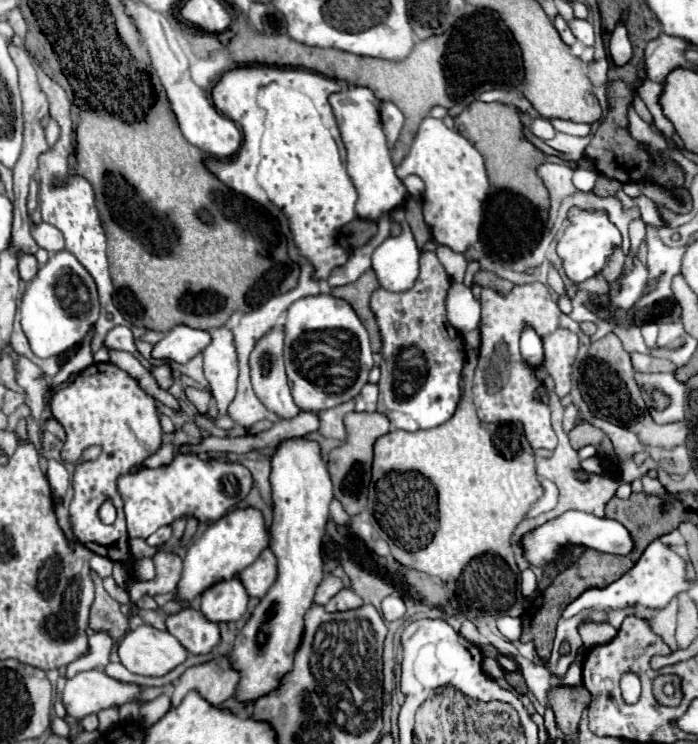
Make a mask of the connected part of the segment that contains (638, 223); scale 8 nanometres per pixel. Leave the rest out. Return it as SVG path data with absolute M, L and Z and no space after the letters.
M634 218L630 222L630 252L628 252L628 258L634 258L638 254L638 248L644 240L645 233L646 224L640 218Z

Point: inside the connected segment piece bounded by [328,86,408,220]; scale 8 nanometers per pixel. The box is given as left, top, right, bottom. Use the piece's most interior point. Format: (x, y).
(357, 110)

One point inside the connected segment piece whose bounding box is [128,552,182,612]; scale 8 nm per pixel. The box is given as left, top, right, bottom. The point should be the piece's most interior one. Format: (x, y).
(168, 566)

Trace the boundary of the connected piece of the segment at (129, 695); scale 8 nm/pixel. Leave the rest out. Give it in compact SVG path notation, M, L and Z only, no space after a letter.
M80 672L74 678L66 680L62 694L66 712L74 718L84 718L88 714L98 714L100 710L122 706L126 702L138 702L142 686L124 684L110 678L106 672Z

